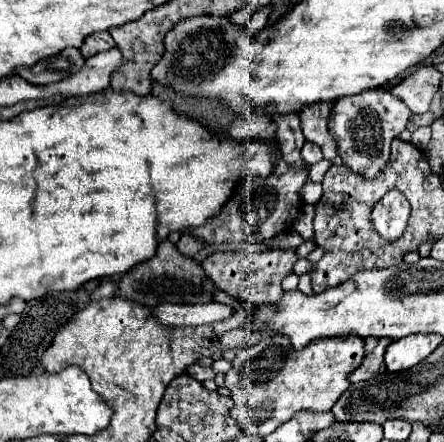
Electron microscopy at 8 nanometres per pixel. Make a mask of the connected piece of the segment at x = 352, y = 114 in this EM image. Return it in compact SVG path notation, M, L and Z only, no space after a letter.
M370 89L336 101L330 117L330 133L336 137L338 153L344 163L364 179L376 179L390 159L390 143L404 131L410 119L406 105L390 95L388 89Z

